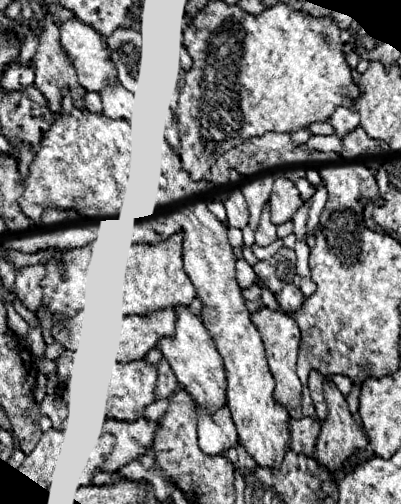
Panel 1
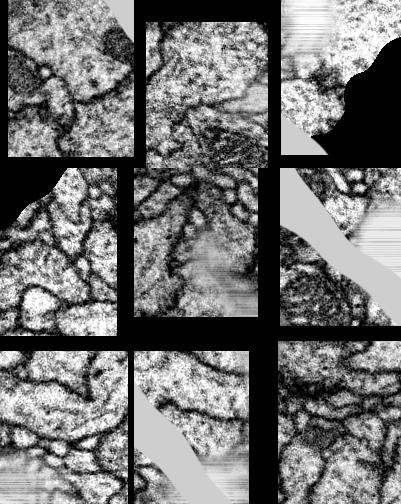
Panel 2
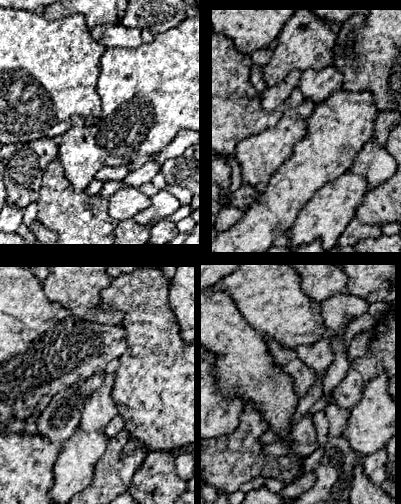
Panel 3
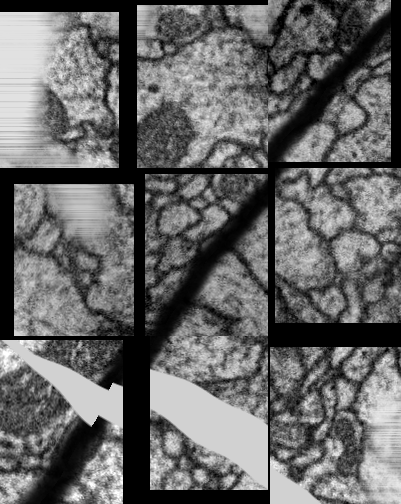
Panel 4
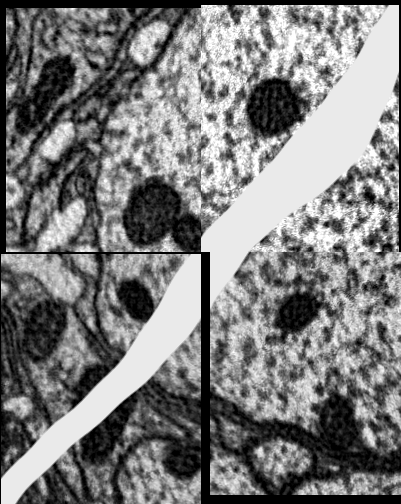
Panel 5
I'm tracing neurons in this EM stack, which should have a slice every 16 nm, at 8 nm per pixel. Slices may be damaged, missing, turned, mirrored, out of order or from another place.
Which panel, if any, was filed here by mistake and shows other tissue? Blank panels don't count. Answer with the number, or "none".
5

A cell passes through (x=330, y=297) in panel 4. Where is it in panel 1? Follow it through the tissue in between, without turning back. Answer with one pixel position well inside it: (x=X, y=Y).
(x=27, y=289)

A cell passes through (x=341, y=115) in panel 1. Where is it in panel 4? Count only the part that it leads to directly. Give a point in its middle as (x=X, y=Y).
(x=49, y=233)

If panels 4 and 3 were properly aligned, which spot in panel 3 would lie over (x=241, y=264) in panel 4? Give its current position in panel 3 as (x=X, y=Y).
(x=232, y=303)

